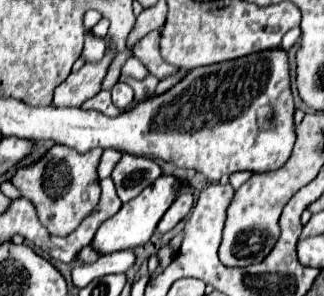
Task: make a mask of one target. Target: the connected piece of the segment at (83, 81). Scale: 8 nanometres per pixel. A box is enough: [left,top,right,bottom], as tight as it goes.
[52,51,112,107]

